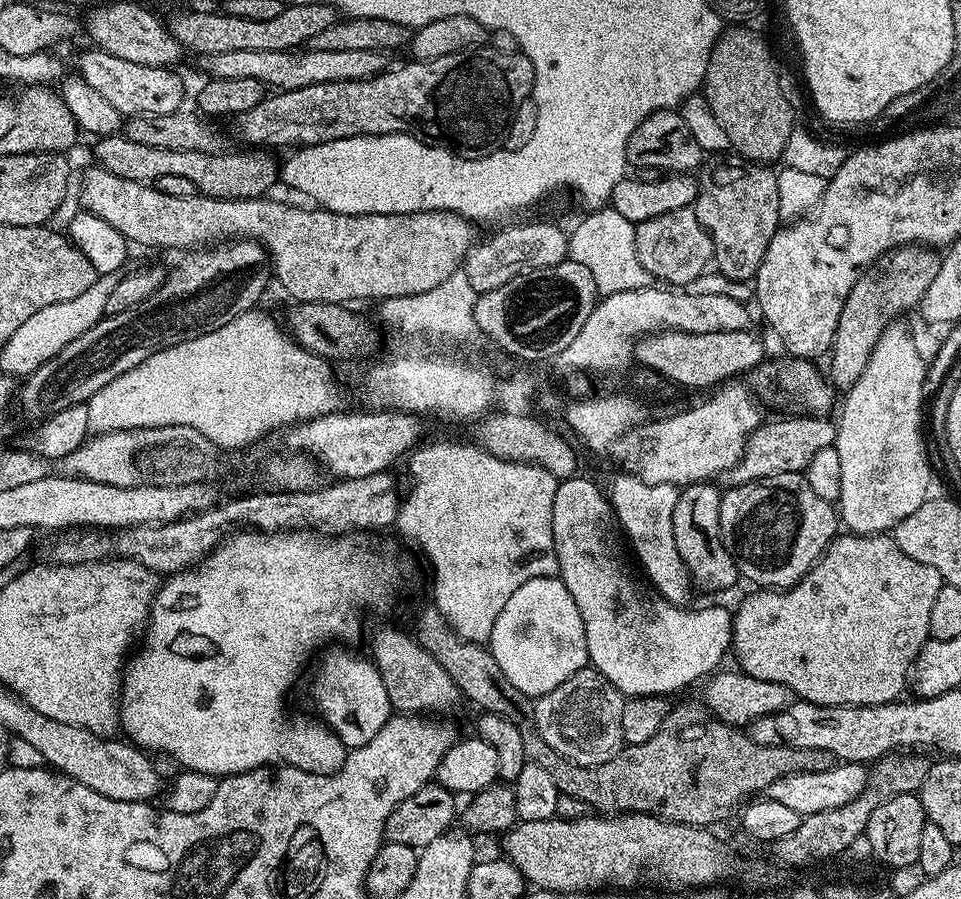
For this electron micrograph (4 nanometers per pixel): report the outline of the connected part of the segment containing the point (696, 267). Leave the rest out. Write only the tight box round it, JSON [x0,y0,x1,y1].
[635,208,714,286]

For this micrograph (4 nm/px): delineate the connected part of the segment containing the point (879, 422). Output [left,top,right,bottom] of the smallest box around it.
[835,320,932,535]

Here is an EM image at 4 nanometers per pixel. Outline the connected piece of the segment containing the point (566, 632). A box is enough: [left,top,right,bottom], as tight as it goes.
[490,576,590,698]

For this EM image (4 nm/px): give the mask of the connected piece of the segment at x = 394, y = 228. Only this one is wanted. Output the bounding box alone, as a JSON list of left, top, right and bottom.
[80,166,477,304]

